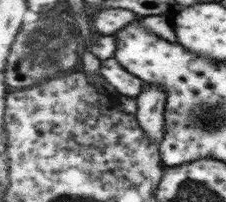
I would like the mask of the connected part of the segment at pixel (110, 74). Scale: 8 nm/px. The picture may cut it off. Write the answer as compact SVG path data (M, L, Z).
M114 57L101 60L100 74L125 97L136 98L144 89L145 83L129 73Z

